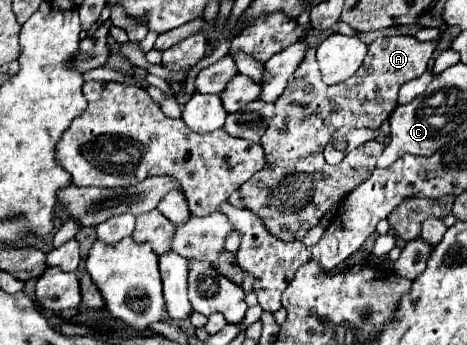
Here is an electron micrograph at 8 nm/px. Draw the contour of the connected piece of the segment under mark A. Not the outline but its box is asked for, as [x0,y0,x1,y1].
[239,37,435,243]

